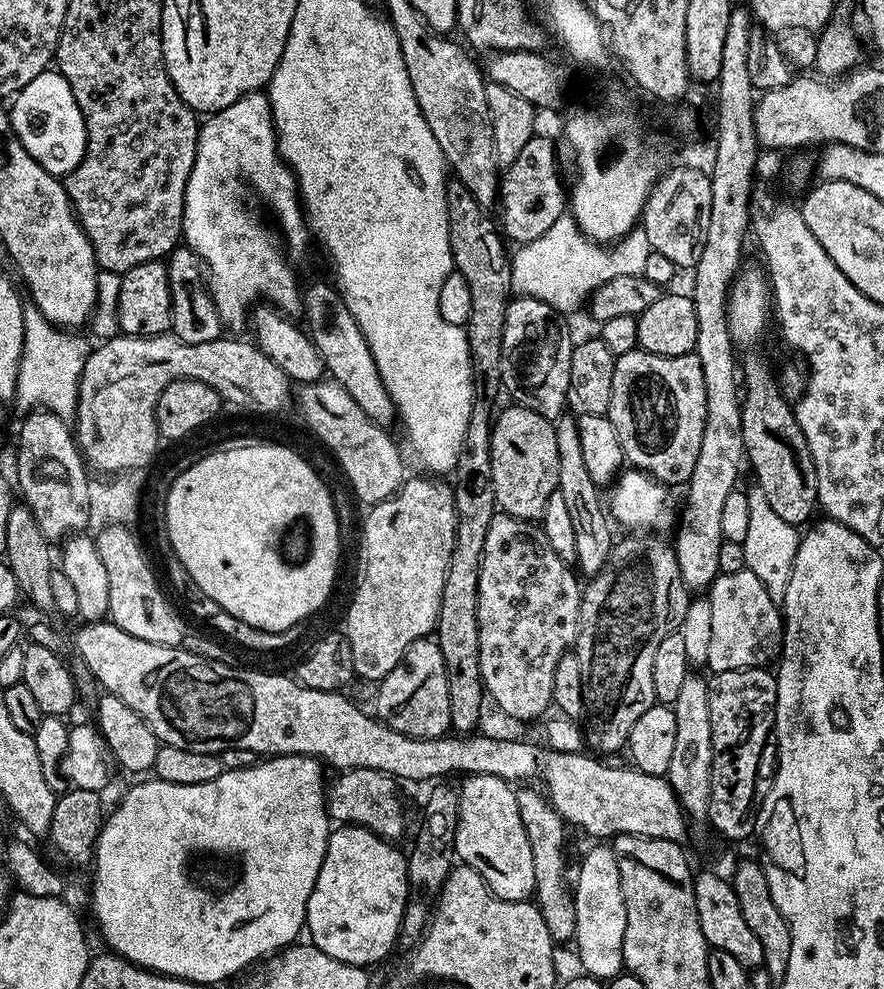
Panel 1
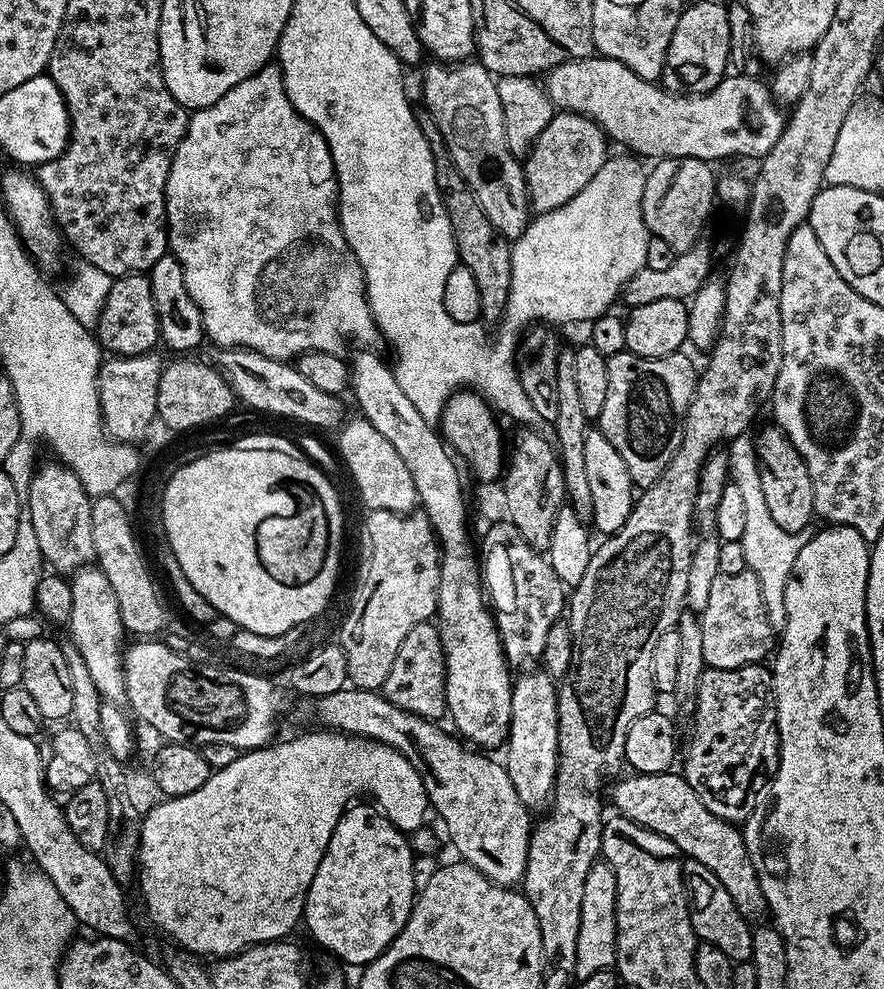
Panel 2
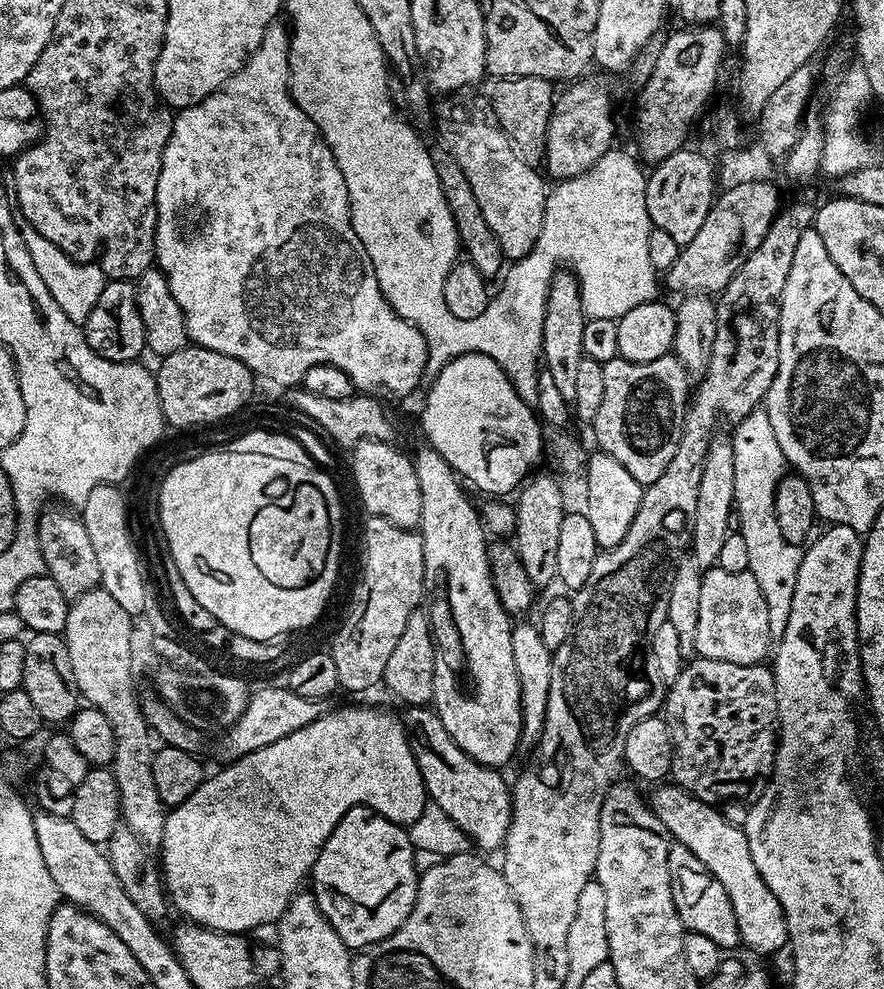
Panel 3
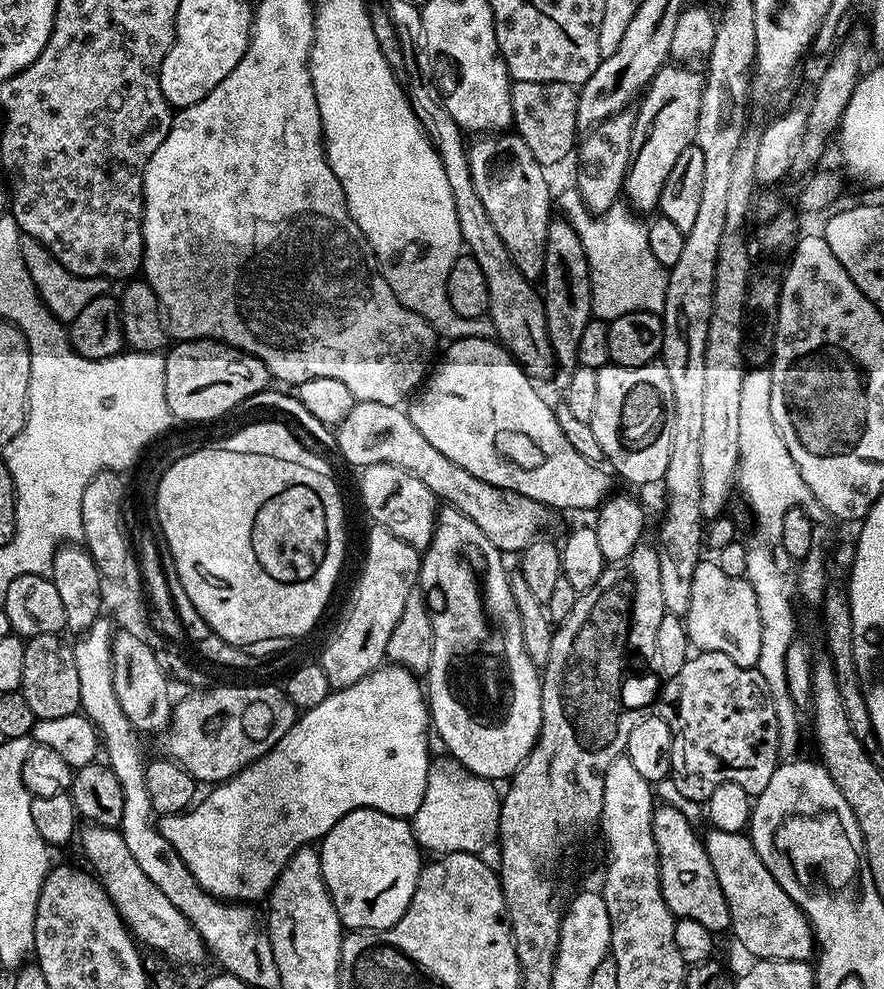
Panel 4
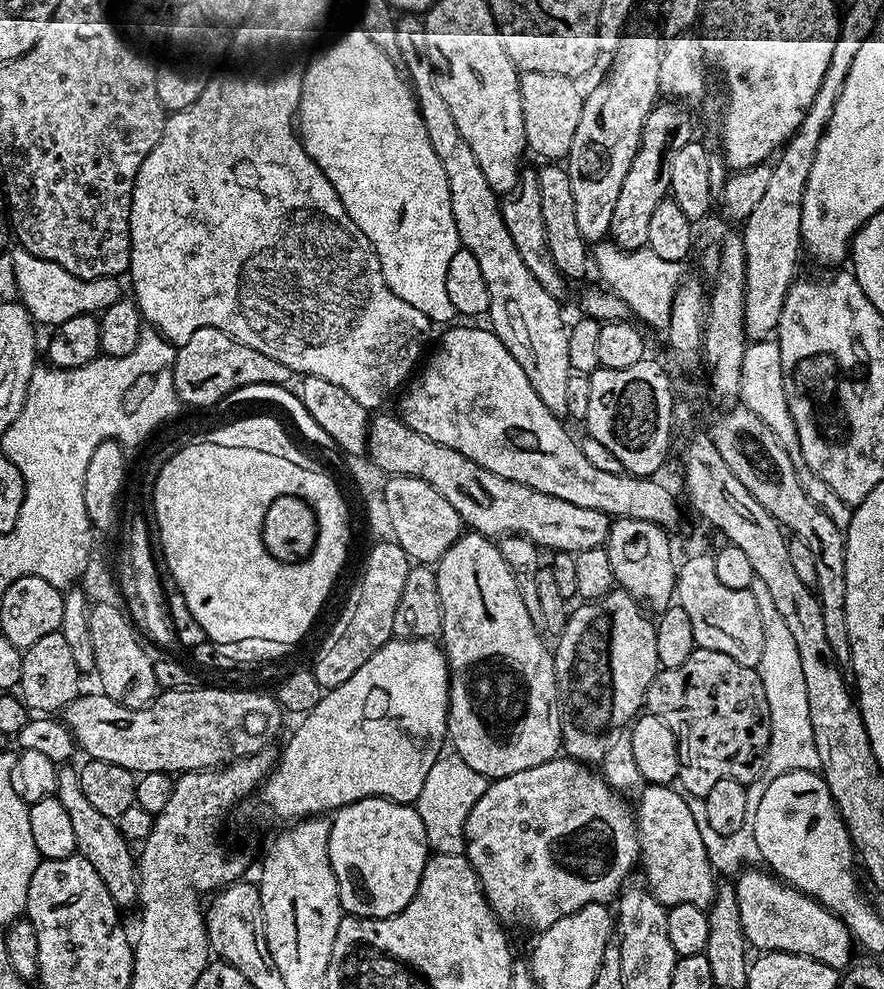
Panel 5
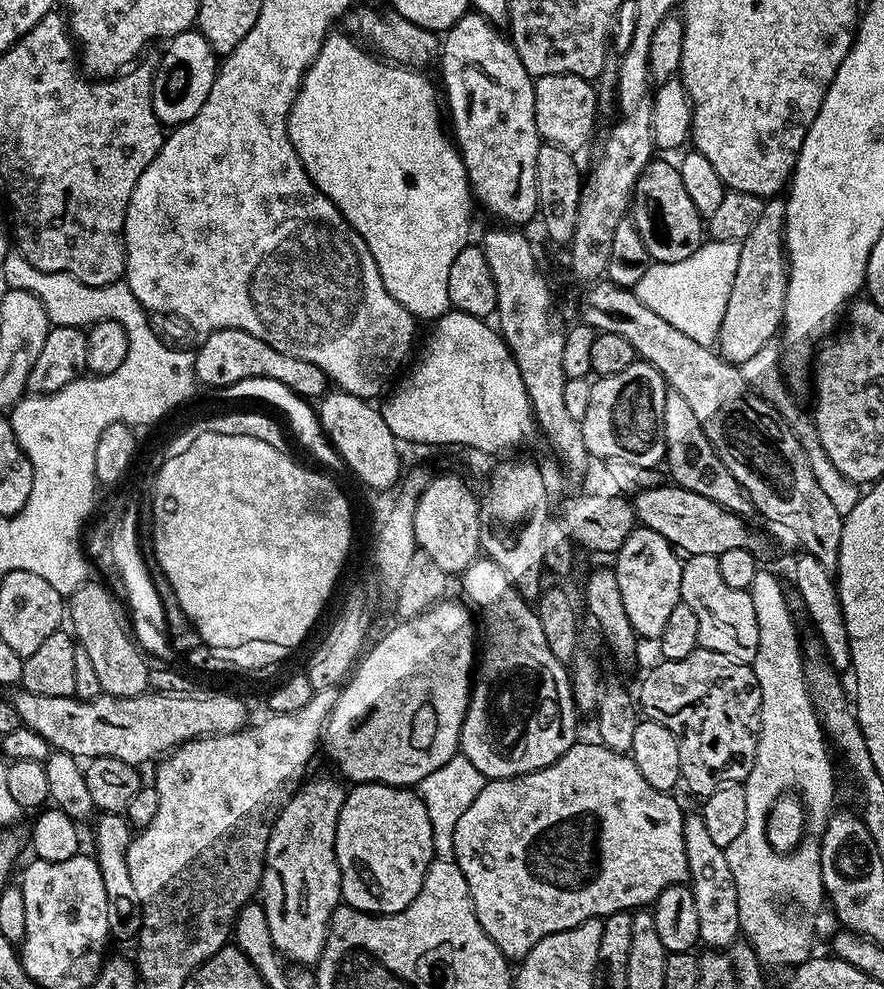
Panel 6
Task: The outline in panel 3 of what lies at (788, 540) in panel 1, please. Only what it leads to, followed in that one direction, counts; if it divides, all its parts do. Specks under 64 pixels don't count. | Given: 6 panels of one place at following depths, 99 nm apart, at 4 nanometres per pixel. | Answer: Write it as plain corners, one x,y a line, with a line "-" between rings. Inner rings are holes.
767,407
753,409
742,422
731,429
730,439
734,450
734,520
742,538
746,538
746,547
750,554
748,571
754,574
758,586
762,590
762,598
766,598
766,611
770,618
770,634
774,638
786,630
786,622
790,622
790,605
794,603
794,582
798,582
798,566
802,566
804,557
801,545
786,542
782,538
782,530
778,530
778,518
774,518
774,498
778,482
786,475
786,461
782,454
782,446
778,446
778,438
774,438
774,426
770,426
770,414

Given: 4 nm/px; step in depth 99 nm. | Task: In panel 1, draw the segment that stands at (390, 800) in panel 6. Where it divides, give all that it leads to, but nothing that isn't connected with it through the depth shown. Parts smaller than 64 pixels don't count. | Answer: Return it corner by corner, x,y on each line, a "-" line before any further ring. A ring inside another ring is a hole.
340,826
329,835
324,846
322,870
318,870
314,890
308,899
306,917
306,932
312,935
310,942
322,950
322,954
330,954
330,958
338,958
338,962
369,966
378,963
392,947
397,947
409,882
405,853
400,853
396,847
395,843
382,839
368,828

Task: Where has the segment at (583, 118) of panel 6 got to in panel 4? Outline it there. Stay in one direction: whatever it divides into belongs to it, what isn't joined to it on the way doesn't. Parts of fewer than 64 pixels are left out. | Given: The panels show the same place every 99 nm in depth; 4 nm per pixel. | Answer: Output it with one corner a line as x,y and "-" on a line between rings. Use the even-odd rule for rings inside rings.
515,81
512,85
512,122
515,135
520,136
526,146
530,146
530,154
540,164
551,166
560,164
564,159
573,155
578,144
578,129
576,115
578,114
577,89
571,84
562,82
522,82

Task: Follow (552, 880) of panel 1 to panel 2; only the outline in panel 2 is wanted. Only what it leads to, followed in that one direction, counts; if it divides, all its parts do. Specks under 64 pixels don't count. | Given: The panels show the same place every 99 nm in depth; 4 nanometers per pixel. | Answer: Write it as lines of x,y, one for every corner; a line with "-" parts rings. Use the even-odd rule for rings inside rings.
524,670
512,682
510,698
510,726
506,749
508,757
503,766
514,784
522,806
529,810
547,809
552,803
556,787
556,767
560,764
558,746
558,688
551,676
543,670

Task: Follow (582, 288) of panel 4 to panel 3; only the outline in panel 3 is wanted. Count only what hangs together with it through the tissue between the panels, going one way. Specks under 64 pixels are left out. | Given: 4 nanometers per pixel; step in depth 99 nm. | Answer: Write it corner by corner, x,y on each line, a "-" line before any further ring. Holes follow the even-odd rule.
558,270
552,275
546,314
542,322
542,346
540,354
543,367
554,378
557,390
562,398
571,402
576,393
576,373
582,363
584,351
582,350
582,326
585,322
580,297
580,282
571,270

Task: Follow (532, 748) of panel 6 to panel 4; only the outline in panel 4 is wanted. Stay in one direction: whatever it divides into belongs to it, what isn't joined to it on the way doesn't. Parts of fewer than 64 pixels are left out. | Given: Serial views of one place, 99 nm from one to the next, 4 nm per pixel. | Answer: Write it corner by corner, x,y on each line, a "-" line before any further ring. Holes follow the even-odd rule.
444,506
436,513
436,533
432,536
428,547
423,549
418,581
419,591
424,593
424,599
428,602
428,613
432,615
434,626
434,658
430,658
430,666
426,673
426,679
428,679
428,684
426,680
426,699
431,727
435,735
437,732
441,742
448,747
447,755
451,759
456,760
467,772
493,782
507,781
519,770
524,759
530,754
530,750
536,745
542,726
542,686
540,685
542,672
530,658
530,654
526,654
526,642
522,642
522,622
518,618
518,606
514,602
510,572
504,569
504,560
505,557
493,546
490,538
486,538
486,534
482,534
482,530
478,530
478,526
474,526
474,522
466,518
466,514
462,514
457,508

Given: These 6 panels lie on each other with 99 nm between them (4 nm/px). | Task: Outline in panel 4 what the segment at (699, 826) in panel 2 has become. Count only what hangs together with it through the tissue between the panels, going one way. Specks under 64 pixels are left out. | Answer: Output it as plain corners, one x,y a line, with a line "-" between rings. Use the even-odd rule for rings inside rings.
712,828
709,836
703,837
704,849
710,858
710,866
714,866
714,874
718,878
718,886
726,898
726,906
730,910
732,926
731,935
736,935
736,940
749,952
749,957
758,960
806,960
811,961
818,945
816,937
812,935
812,927
804,917
804,911
798,907
782,890
782,886
766,870
758,850
754,850
751,835
743,831
726,833
724,830

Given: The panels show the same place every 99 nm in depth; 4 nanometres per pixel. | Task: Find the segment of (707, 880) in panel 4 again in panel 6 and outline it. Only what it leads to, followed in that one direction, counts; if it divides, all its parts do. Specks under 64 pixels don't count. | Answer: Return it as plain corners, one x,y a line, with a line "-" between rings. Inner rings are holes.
577,742
570,746
570,750
566,750
566,754
562,754
562,758
558,758
550,766
539,768
533,772
527,772
521,776
511,776
505,780
488,780
484,785
482,794
478,794
478,798
474,798
474,802
470,802
466,814
462,814
462,818
458,818
458,827
454,829
454,859
462,870
462,874
466,874
466,886
470,886
470,898
474,902
474,914
478,914
478,922
482,926
482,930
486,930
490,942
494,942
494,946
498,946
500,953
509,962
519,962
524,959
526,954
530,954
530,950
535,944
542,942
542,938
546,938
550,934
558,934
562,930
570,930
587,920
600,920
615,912
643,909
645,906
651,905
656,901
658,894
662,894
662,890
666,890
675,884
685,883
688,880
686,842
684,841
684,817
686,812
685,809
680,809
680,804
674,797
675,795
663,792
662,790
654,790
654,786
650,786
650,782
646,782
646,778
642,778
642,773
639,772
638,766
634,766
631,755
610,750
605,744
599,742
593,742
593,744

